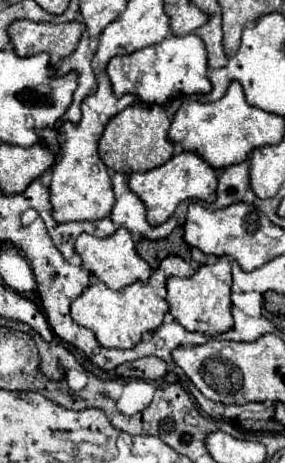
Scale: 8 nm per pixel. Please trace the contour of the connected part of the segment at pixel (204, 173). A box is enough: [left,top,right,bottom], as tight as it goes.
[129,151,217,227]

